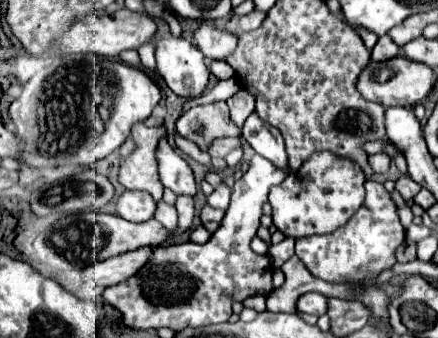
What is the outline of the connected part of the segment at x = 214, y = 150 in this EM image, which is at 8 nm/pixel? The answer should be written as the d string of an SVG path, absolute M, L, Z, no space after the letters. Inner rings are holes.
M216 139L210 147L210 157L226 157L232 149L240 147L242 139Z

